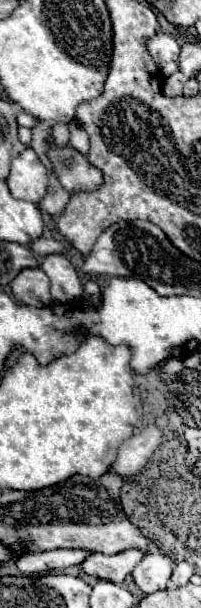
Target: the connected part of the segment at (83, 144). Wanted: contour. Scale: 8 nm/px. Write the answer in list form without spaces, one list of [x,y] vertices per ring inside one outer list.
[[[73,119],[69,123],[69,131],[71,131],[71,139],[69,139],[71,147],[79,149],[79,153],[87,153],[89,151],[89,137],[77,119]]]

